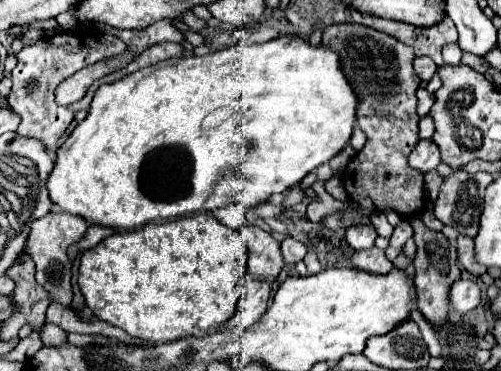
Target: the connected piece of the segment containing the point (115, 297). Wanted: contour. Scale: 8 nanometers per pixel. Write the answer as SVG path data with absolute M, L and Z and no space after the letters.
M198 213L198 215L190 215L190 217L178 217L174 221L160 223L160 225L144 225L140 229L110 235L106 239L102 239L96 247L84 251L84 255L80 259L78 285L80 285L80 291L84 293L86 305L94 311L94 315L98 319L104 319L110 325L116 325L116 327L124 329L130 337L136 337L136 339L142 339L142 341L148 341L148 343L168 343L168 341L176 341L176 339L182 339L182 337L188 337L188 335L204 335L204 333L216 329L218 325L226 323L236 313L238 301L242 297L242 293L236 293L236 287L242 281L244 273L246 273L246 241L244 241L244 237L238 231L218 223L212 217L212 213Z

